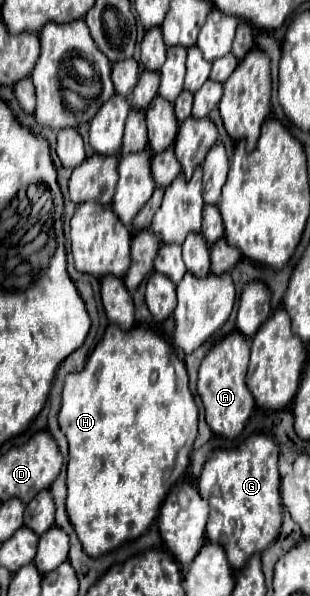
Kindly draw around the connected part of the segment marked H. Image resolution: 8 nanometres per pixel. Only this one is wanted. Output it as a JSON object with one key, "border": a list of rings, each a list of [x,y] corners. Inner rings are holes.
{"border":[[[110,325],[106,329],[102,341],[96,345],[92,355],[88,357],[86,367],[80,373],[70,373],[66,377],[64,391],[62,391],[62,409],[60,409],[58,421],[60,421],[60,429],[64,431],[64,435],[68,439],[68,455],[70,455],[68,457],[68,479],[66,479],[66,485],[68,485],[66,513],[68,513],[70,523],[82,543],[84,553],[90,557],[100,557],[100,555],[120,547],[122,543],[134,541],[140,535],[144,535],[150,529],[152,521],[156,519],[168,489],[172,489],[172,485],[178,483],[180,477],[186,473],[188,463],[190,463],[190,451],[192,451],[192,445],[198,435],[198,407],[188,389],[188,375],[186,375],[184,361],[178,359],[172,345],[162,335],[158,335],[146,327],[132,327],[128,331],[122,331],[118,325]]]}

